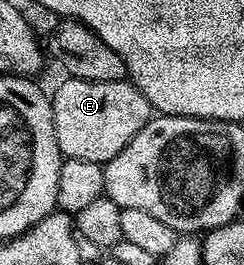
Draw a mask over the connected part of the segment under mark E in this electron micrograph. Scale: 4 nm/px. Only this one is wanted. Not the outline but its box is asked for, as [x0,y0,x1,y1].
[51,78,151,164]

